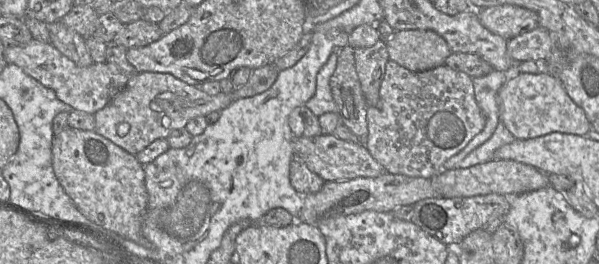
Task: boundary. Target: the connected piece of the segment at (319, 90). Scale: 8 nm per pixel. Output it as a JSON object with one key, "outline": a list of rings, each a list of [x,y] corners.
{"outline":[[[335,47],[327,62],[319,70],[316,77],[316,91],[305,106],[317,117],[326,112],[337,112],[337,107],[332,97],[330,78],[337,65],[338,54],[341,48]]]}

